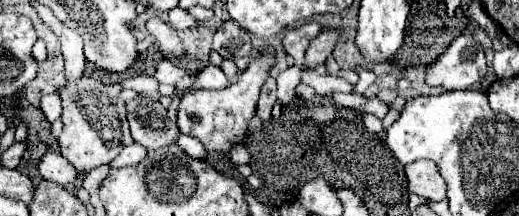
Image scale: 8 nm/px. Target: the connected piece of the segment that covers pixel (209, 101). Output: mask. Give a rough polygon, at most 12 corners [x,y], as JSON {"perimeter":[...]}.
{"perimeter":[[264,50],[226,90],[196,90],[180,132],[228,154],[256,114],[274,64]]}

